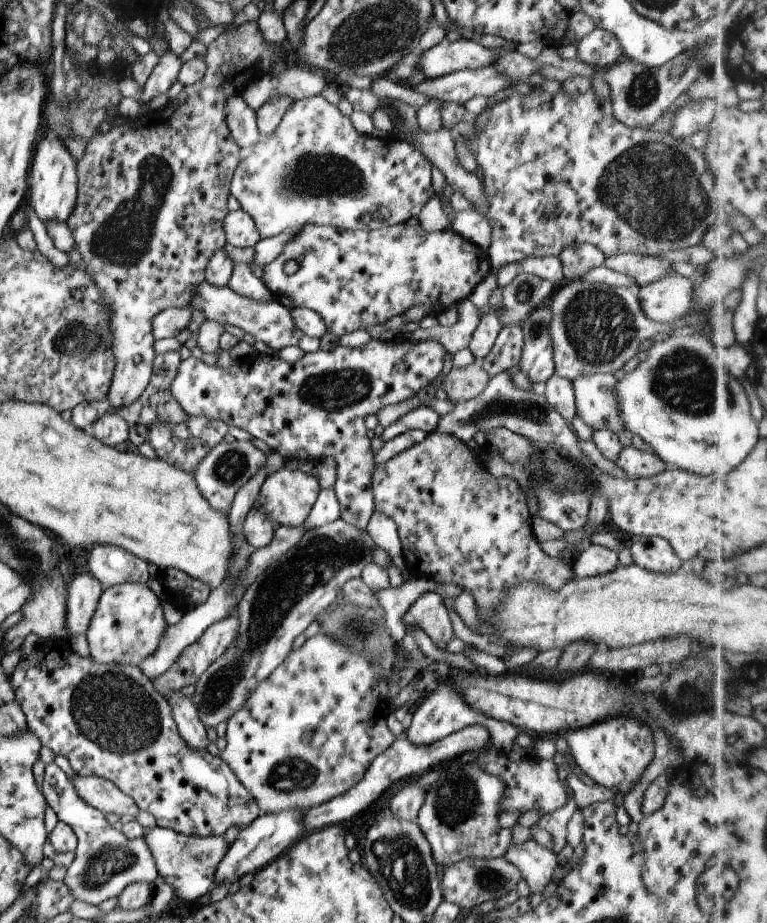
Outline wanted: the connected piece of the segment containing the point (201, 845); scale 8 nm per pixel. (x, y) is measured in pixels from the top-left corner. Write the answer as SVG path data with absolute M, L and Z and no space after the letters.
M156 825L144 835L144 840L154 857L159 875L173 888L175 900L193 903L207 899L216 886L216 867L229 847L224 835L198 837Z

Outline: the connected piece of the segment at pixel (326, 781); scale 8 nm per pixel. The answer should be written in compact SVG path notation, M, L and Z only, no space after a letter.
M319 632L315 636L306 639L300 649L290 651L284 662L281 662L280 666L273 670L273 673L265 678L256 687L256 690L252 691L244 706L227 720L226 747L220 756L253 796L262 814L277 813L288 809L307 810L310 807L328 802L360 782L372 761L393 745L395 737L386 725L386 717L391 712L387 684L388 679L384 679L379 674L379 669L371 664L365 653L357 655L348 647L339 645L331 638L331 635L324 635Z

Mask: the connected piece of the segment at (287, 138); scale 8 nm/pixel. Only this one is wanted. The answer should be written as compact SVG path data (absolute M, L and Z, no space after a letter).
M322 95L303 98L293 102L292 108L285 112L278 128L267 137L258 141L250 156L238 163L231 180L231 194L240 202L240 206L254 220L259 230L261 240L275 237L280 233L293 231L297 233L304 225L328 225L337 229L358 229L361 231L375 231L402 223L408 223L410 218L418 218L424 205L436 192L432 187L431 164L429 160L414 146L404 139L387 136L384 139L373 138L371 135L359 134L354 128L350 117L343 116L336 105L331 104Z

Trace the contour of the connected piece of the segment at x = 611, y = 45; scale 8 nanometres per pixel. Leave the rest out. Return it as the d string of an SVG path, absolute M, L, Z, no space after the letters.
M596 27L576 42L577 57L596 68L607 69L622 58L622 47L610 31Z

